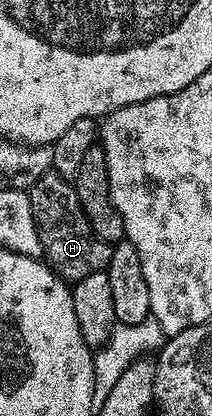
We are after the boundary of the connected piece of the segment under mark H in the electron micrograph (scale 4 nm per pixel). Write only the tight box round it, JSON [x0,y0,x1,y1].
[28,170,111,282]

